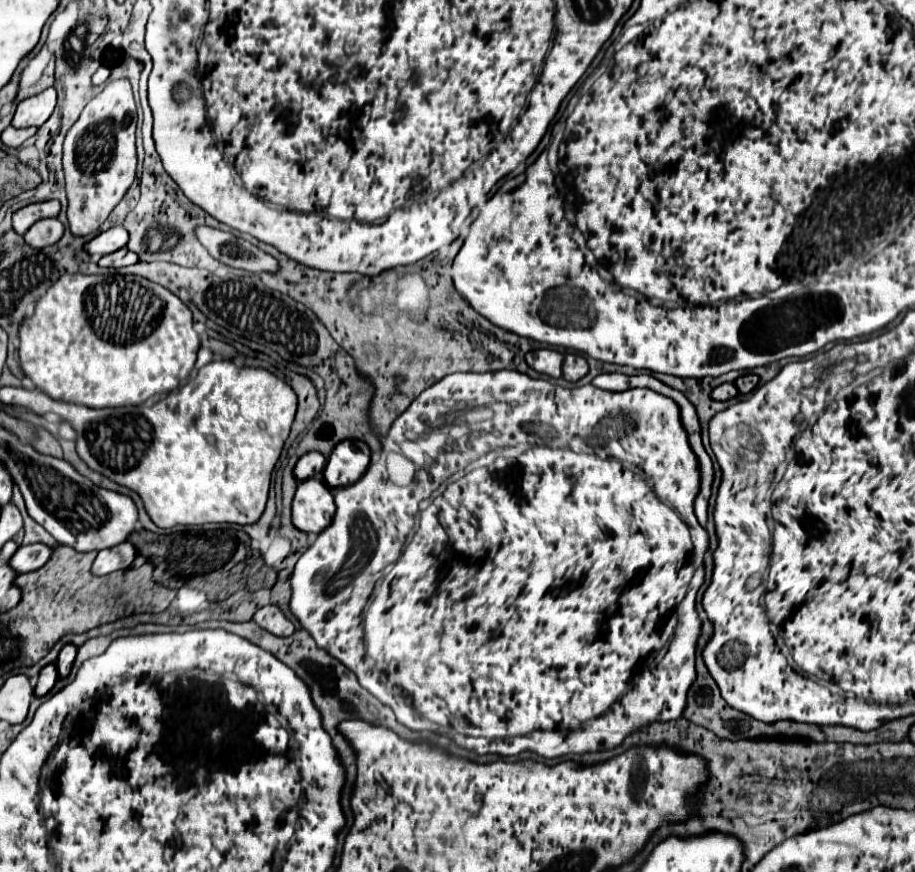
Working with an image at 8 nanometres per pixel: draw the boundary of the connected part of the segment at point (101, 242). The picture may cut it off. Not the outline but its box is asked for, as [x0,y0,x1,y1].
[84,225,128,257]

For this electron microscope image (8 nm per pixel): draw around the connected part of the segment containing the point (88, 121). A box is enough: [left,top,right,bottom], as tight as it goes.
[64,79,136,237]

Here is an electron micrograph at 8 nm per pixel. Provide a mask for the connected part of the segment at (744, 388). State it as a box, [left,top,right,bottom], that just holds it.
[734,373,760,395]

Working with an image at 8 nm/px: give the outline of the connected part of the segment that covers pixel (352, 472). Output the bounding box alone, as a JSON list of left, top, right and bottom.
[324,441,370,487]

